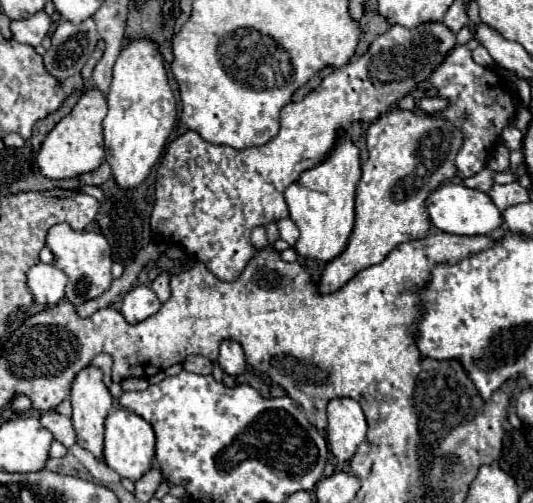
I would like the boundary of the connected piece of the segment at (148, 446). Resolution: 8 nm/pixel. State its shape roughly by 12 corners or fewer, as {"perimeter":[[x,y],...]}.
{"perimeter":[[112,410],[106,464],[136,482],[152,468],[156,436],[142,416]]}

